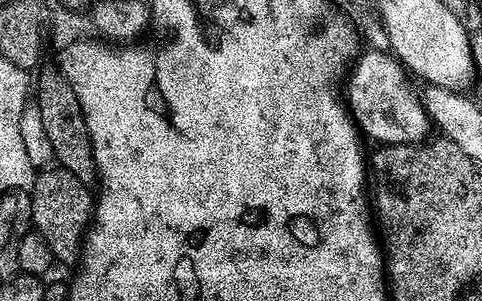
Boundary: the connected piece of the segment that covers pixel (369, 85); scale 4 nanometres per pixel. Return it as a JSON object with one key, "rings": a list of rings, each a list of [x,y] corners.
{"rings":[[[387,50],[367,52],[361,56],[350,65],[352,68],[347,76],[347,96],[345,92],[345,103],[352,120],[359,125],[360,133],[368,141],[376,140],[374,143],[379,146],[426,141],[429,136],[427,131],[432,131],[433,123],[423,109],[420,93],[414,92],[407,81],[407,69]]]}

